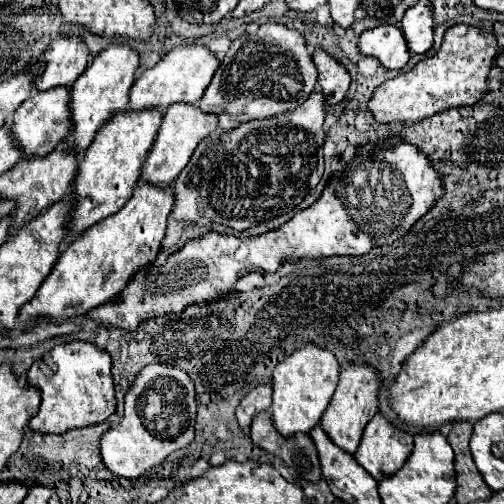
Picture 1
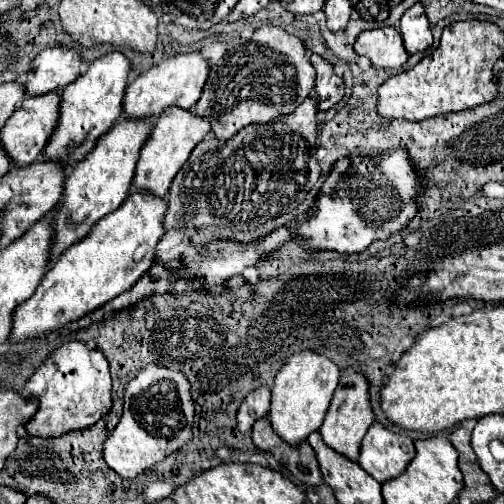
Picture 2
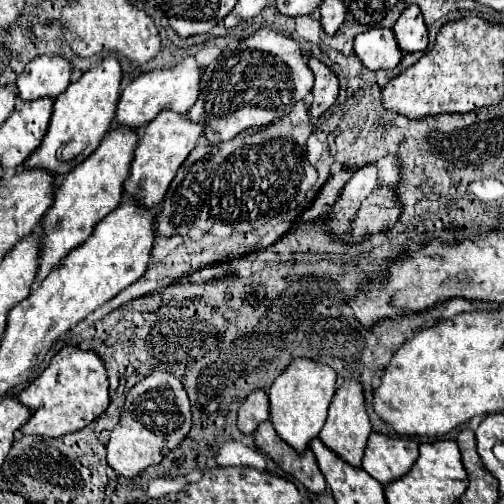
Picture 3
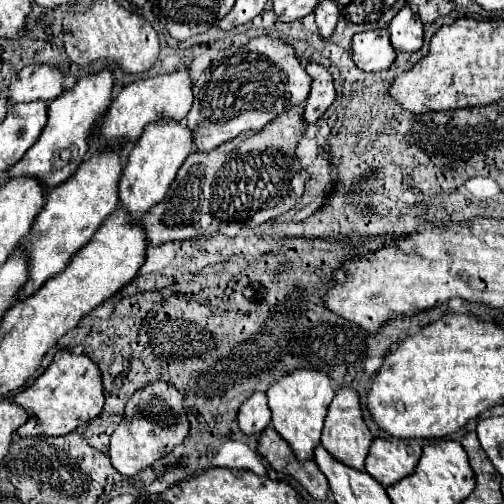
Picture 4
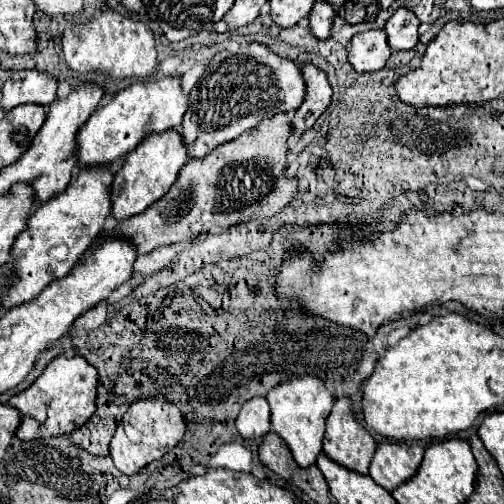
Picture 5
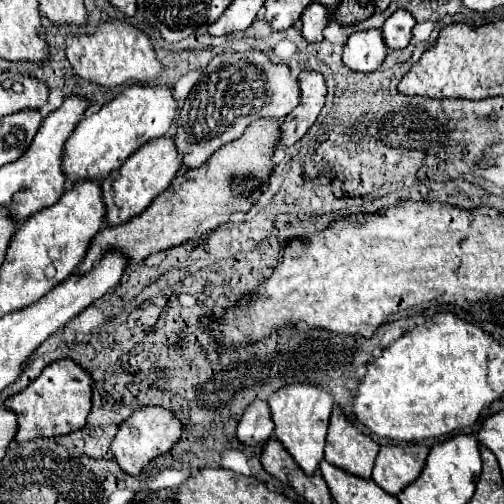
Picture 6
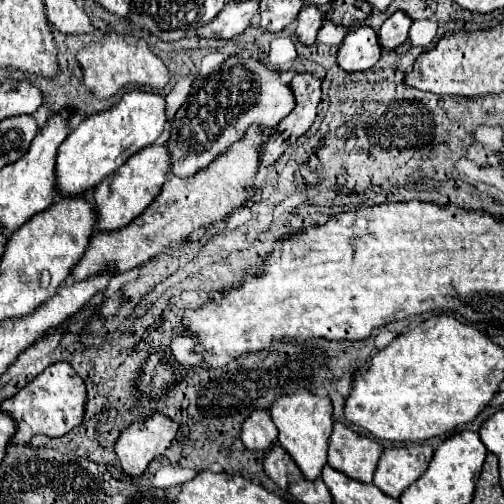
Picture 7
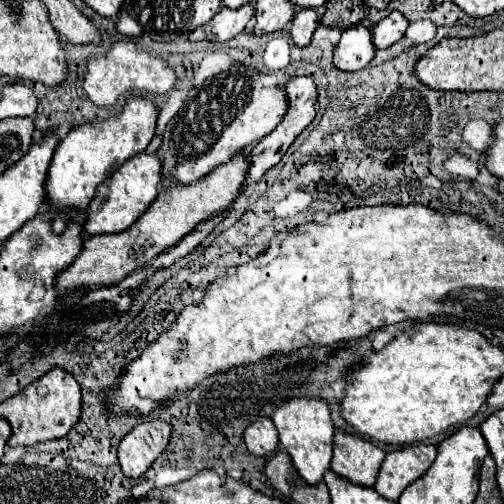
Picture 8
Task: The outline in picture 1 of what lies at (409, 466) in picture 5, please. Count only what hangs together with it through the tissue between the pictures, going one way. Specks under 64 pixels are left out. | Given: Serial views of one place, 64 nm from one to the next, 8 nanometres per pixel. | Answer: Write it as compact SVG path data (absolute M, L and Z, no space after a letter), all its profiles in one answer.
M378 412L366 424L354 458L374 476L374 480L380 482L404 466L412 448L412 434L398 430L384 414Z

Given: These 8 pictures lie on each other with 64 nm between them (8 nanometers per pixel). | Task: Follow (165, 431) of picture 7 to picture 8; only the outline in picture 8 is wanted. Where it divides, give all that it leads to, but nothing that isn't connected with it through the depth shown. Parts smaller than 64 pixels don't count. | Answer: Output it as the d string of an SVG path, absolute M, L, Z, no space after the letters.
M148 420L134 426L118 446L118 460L124 476L140 478L162 450L166 450L172 436L172 426L164 420Z

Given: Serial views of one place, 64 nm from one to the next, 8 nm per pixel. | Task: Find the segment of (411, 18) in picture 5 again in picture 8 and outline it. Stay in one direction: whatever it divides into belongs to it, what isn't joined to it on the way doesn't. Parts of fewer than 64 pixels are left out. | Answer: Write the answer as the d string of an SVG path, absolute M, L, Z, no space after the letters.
M392 12L388 18L372 26L372 38L376 48L390 48L394 42L398 42L408 28L408 20L400 16L400 12Z

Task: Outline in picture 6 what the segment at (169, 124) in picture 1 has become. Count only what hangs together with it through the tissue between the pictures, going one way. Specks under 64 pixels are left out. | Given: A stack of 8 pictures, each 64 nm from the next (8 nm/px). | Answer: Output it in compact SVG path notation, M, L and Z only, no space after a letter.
M162 136L156 140L148 140L148 144L142 144L142 148L138 148L132 156L128 156L128 160L116 172L108 174L102 180L104 204L108 208L106 220L112 226L116 226L144 212L150 206L150 202L170 186L170 182L176 178L180 170L180 164L182 160L180 154L176 152L176 144L172 138Z

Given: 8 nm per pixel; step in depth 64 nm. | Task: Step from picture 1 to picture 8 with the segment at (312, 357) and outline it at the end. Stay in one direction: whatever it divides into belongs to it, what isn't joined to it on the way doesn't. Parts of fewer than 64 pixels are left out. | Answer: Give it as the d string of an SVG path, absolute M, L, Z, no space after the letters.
M296 398L288 400L288 404L276 408L272 414L272 422L280 434L280 446L292 456L292 462L300 476L308 484L318 484L324 472L330 468L332 458L332 434L334 426L330 420L330 408L324 400L318 398Z

